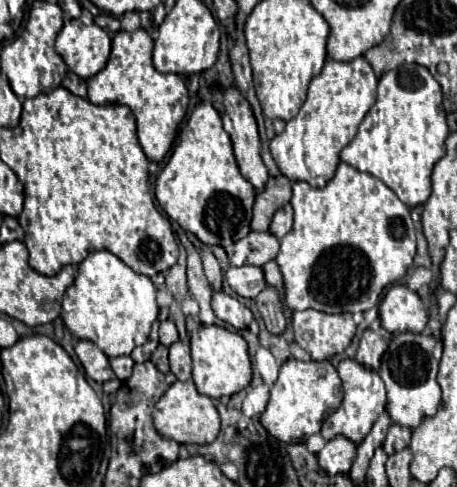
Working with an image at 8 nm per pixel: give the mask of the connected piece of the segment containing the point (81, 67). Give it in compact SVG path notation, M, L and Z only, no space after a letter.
M71 19L57 35L55 51L63 57L69 71L89 79L99 73L111 53L111 37L99 25L83 25Z

